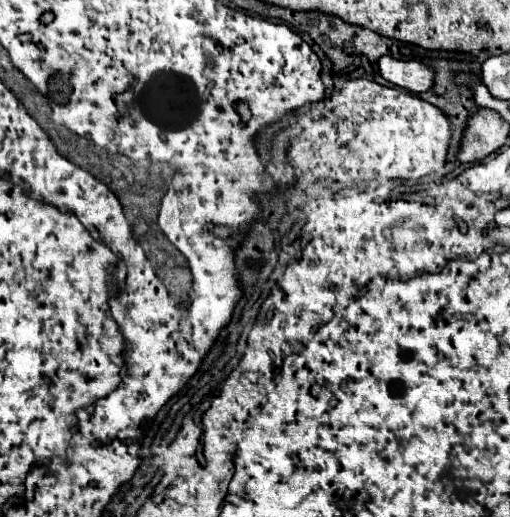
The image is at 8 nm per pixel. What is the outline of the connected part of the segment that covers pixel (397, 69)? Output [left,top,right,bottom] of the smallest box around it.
[379,56,433,94]

